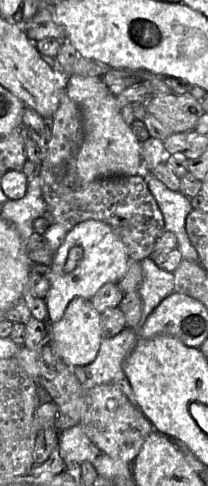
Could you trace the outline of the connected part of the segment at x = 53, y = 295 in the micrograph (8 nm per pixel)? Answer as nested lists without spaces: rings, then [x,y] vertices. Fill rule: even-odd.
[[[90,219],[68,230],[63,243],[54,253],[50,265],[50,289],[44,298],[49,324],[56,323],[62,318],[72,299],[76,297],[91,299],[104,284],[118,283],[127,271],[128,260],[125,245],[108,224]],[[74,246],[83,249],[83,256],[73,271],[66,272],[65,264],[69,251]]]

